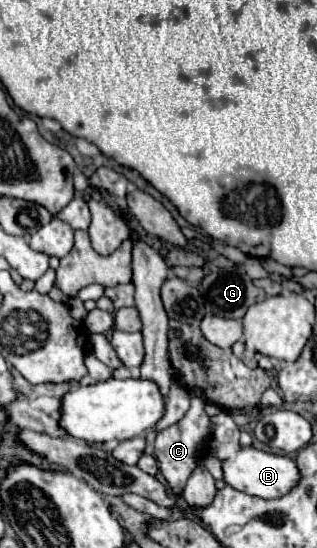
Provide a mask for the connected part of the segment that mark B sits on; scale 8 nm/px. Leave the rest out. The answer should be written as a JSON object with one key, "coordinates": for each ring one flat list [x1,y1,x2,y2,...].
{"coordinates":[[221,411,215,417,225,417,225,419,215,421,215,431,213,431,213,441,211,441,213,455,223,461,225,483,229,483,231,487,235,487,247,495,255,495,261,499,283,497,285,493,289,493,289,489,293,489,293,485,297,485,297,481,301,479,301,473,297,469,295,459,291,459,287,455,265,453,255,447,241,447,239,445,239,427,231,419,231,415]]}

